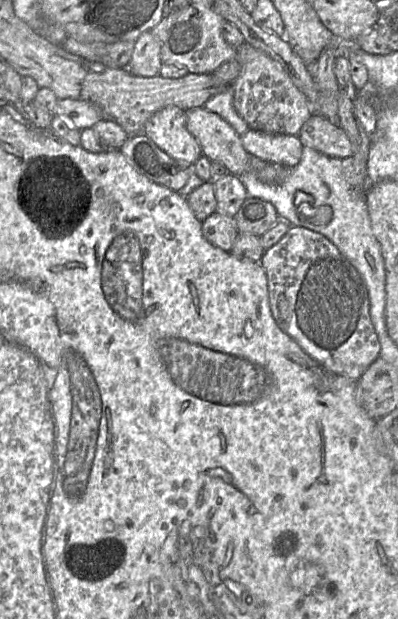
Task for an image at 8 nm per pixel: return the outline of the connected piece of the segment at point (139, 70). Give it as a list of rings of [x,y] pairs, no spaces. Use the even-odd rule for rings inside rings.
[[[151,31],[140,35],[134,44],[128,70],[135,76],[155,77],[160,75],[162,61],[160,44]]]

